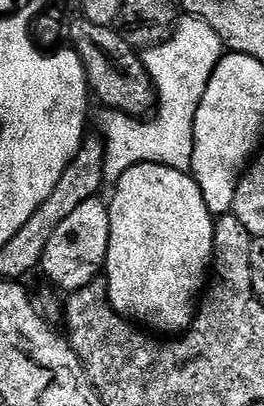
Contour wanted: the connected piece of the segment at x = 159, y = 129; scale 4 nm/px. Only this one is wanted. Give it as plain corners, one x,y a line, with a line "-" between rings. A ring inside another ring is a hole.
183,17
163,43
142,52
143,64
155,85
157,110
153,117
143,118
108,110
107,132
101,138
106,143
105,163
108,176
124,175
133,165
160,163
178,171
190,172
193,161
193,121
201,97
209,85
213,69
225,54
217,33
198,17

